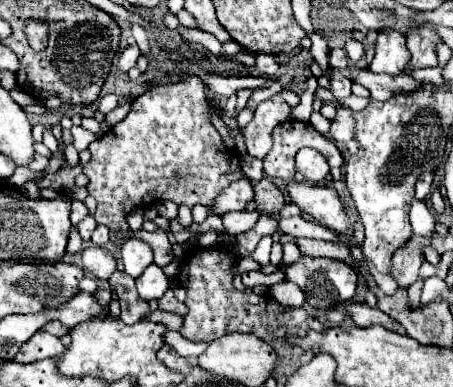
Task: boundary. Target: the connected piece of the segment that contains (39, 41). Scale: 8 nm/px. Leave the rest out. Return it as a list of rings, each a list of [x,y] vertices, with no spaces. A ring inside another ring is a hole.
[[[29,22],[27,24],[27,38],[29,38],[29,44],[33,44],[35,50],[43,50],[45,48],[45,40],[47,40],[47,26],[41,24],[41,22]]]

